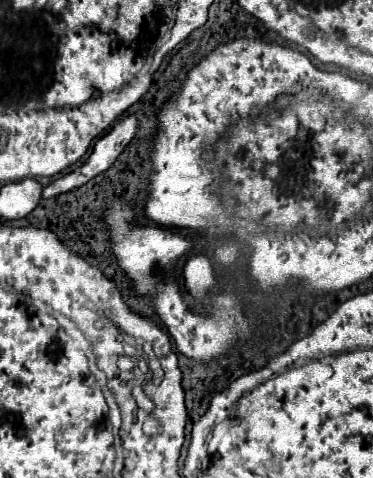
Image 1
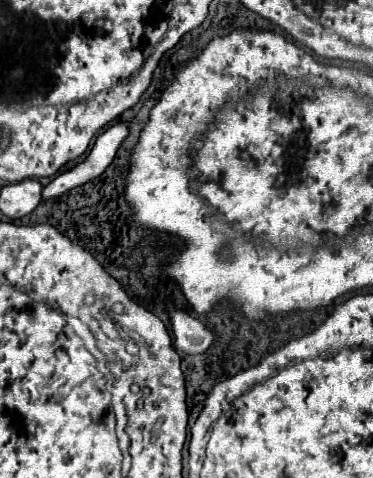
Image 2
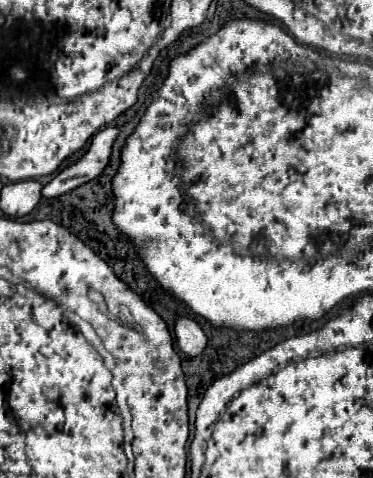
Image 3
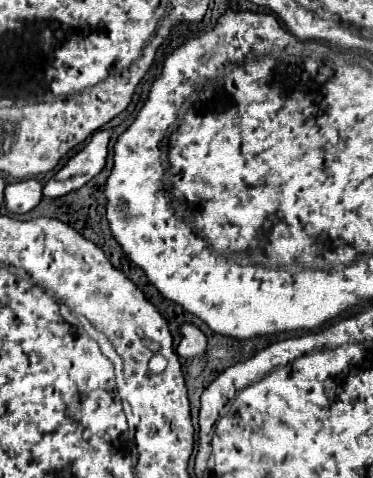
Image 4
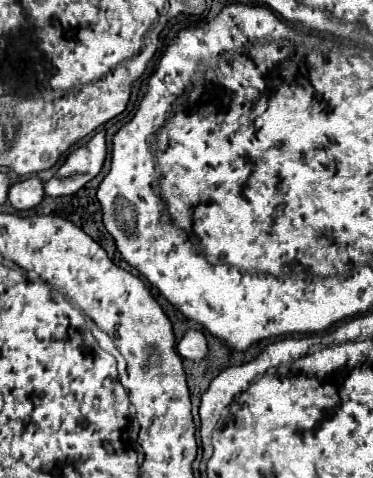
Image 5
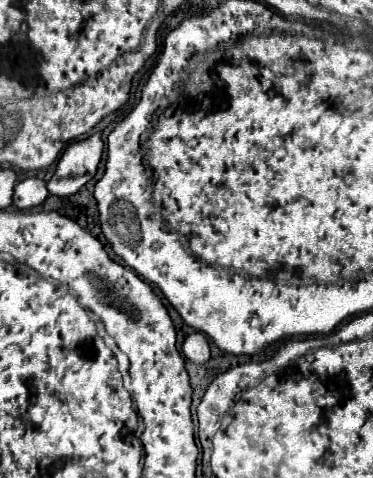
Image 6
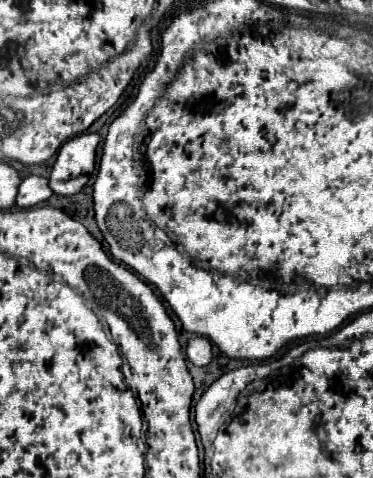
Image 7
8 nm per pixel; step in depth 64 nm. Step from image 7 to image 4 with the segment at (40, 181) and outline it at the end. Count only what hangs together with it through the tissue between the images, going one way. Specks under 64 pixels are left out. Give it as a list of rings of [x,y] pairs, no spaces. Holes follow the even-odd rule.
[[[20,180],[4,190],[4,204],[14,214],[26,214],[42,200],[42,184],[38,180]]]

